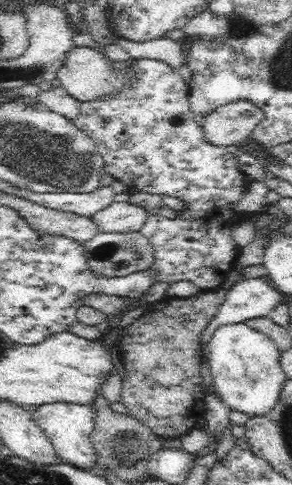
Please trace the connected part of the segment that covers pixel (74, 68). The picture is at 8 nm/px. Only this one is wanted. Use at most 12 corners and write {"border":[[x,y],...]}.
{"border":[[99,49],[68,51],[56,78],[79,102],[103,99],[134,80]]}

